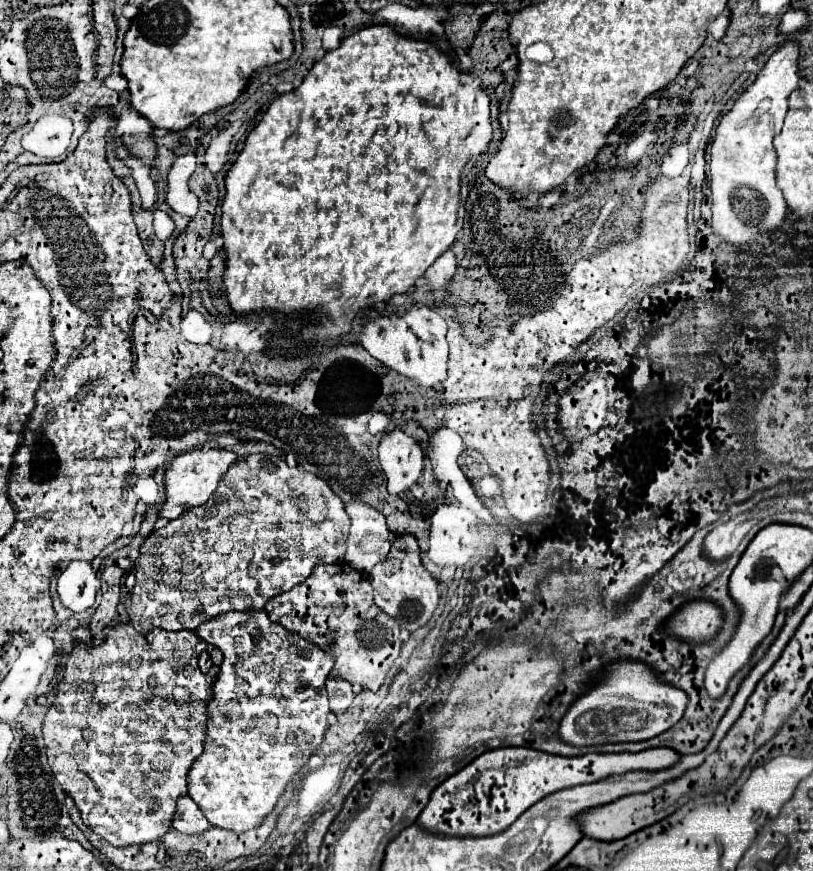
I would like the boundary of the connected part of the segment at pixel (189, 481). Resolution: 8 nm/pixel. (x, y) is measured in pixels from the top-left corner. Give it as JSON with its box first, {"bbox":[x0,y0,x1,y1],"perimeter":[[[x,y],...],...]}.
{"bbox":[158,449,236,521],"perimeter":[[[194,449],[188,451],[184,455],[178,455],[170,461],[170,465],[166,467],[164,473],[164,485],[166,485],[166,501],[162,503],[158,517],[164,517],[168,521],[176,519],[180,513],[184,513],[190,507],[200,507],[204,505],[210,495],[214,493],[222,473],[226,473],[226,469],[234,463],[236,453],[226,451],[226,449]]]}

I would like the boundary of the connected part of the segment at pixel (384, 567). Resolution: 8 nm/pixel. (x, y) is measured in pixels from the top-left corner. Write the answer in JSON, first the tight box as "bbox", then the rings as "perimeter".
{"bbox":[368,533,438,631],"perimeter":[[[410,533],[396,535],[388,555],[374,565],[374,569],[368,575],[372,587],[374,587],[374,601],[376,605],[390,617],[398,621],[400,627],[408,631],[416,631],[426,625],[426,621],[432,617],[434,609],[438,607],[438,581],[426,571],[426,567],[420,561],[420,549],[418,541]]]}

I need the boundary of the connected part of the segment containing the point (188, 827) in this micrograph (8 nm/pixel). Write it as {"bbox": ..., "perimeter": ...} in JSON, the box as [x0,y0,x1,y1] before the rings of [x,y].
{"bbox":[172,795,210,835],"perimeter":[[[180,795],[176,801],[176,813],[172,819],[172,827],[180,833],[194,835],[194,833],[206,831],[210,827],[210,823],[206,821],[206,817],[202,817],[202,811],[198,809],[198,805],[194,805],[190,801],[190,797]]]}

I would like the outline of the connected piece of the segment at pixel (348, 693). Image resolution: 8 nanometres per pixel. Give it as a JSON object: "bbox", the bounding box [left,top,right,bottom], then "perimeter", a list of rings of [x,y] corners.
{"bbox":[326,677,354,713],"perimeter":[[[328,677],[326,689],[328,689],[328,699],[330,699],[330,709],[334,713],[342,713],[350,707],[350,703],[354,699],[354,691],[352,691],[352,685],[346,679]]]}

